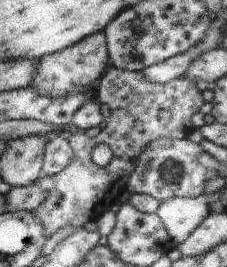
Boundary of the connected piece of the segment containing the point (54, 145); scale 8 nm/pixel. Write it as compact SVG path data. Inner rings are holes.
M58 132L49 136L45 144L40 178L58 174L70 164L72 157L73 148L67 141L65 134Z

